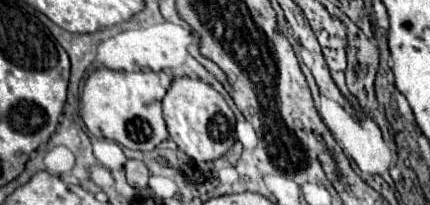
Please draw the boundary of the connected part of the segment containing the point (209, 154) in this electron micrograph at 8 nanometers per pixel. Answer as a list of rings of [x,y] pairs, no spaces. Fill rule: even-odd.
[[[174,78],[162,100],[162,108],[170,138],[194,160],[216,160],[224,156],[226,150],[236,142],[232,108],[226,104],[220,92],[202,80]]]

